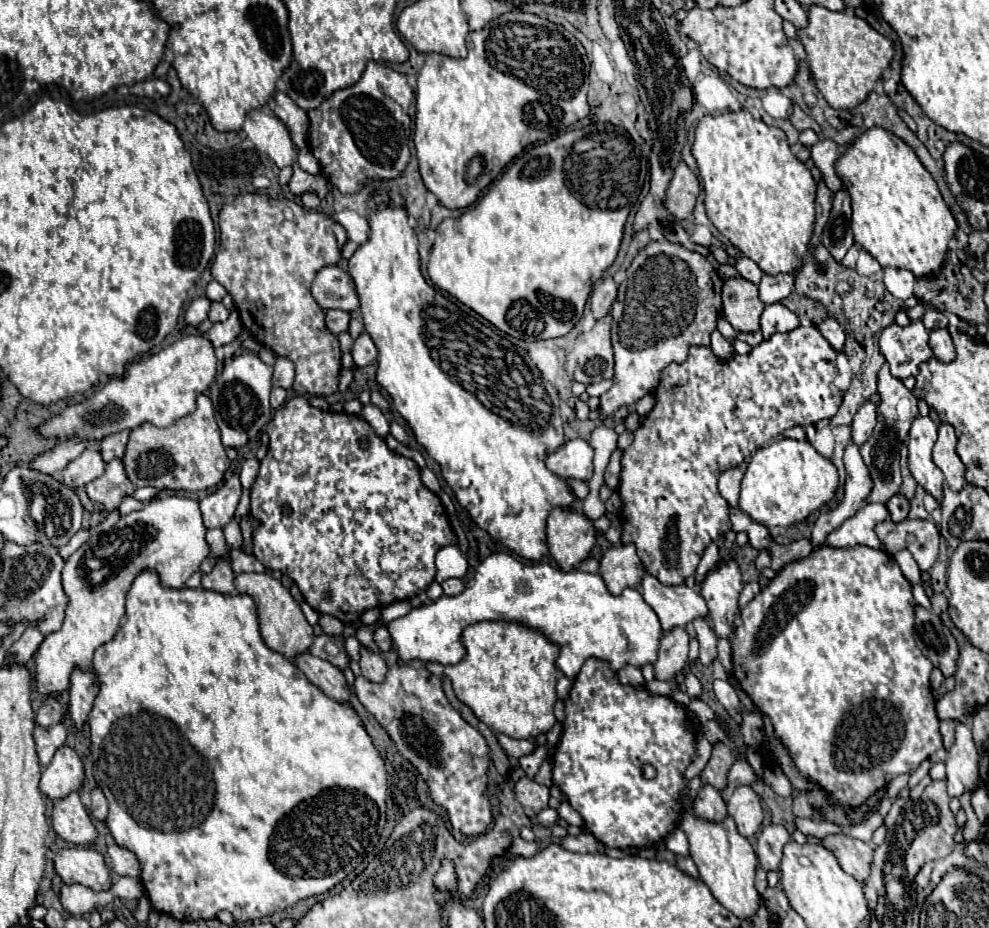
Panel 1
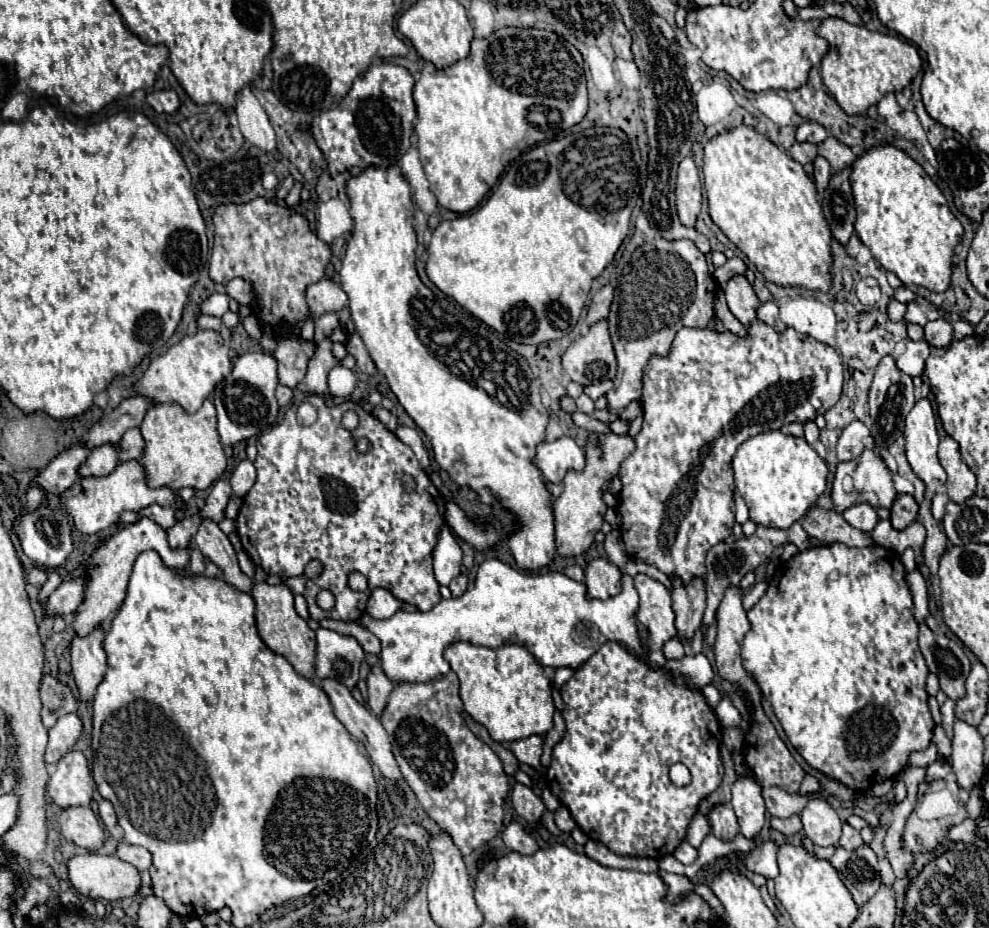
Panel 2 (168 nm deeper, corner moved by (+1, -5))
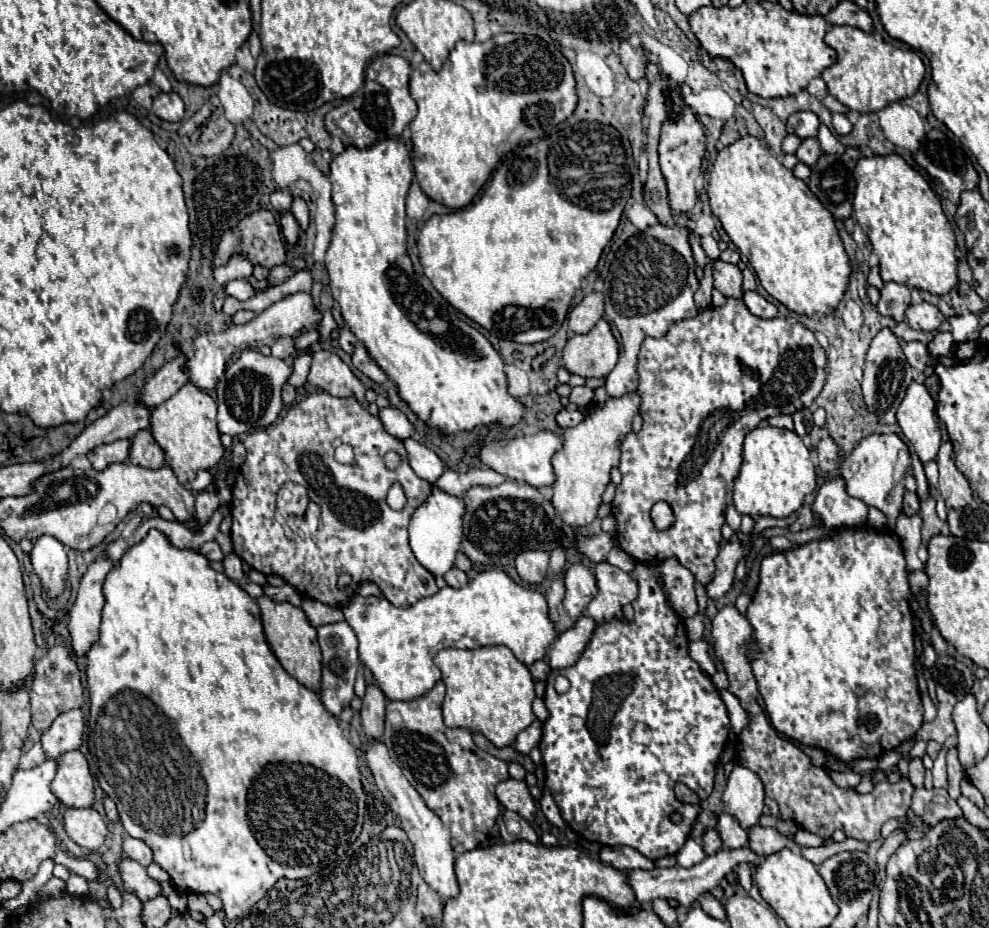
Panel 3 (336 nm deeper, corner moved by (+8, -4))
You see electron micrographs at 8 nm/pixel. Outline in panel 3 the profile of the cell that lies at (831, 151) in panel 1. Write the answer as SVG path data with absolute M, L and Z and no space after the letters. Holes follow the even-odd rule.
M823 124L819 126L817 138L819 138L821 148L823 148L827 154L841 154L841 152L845 150L845 146L839 142L839 138L837 138L827 126L823 126Z

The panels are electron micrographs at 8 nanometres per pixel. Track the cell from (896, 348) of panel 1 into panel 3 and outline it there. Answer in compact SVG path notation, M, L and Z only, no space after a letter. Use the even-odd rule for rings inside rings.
M907 342L907 344L903 344L903 350L905 350L905 356L907 356L909 364L911 364L915 370L923 372L925 366L927 366L927 360L929 360L929 350L927 350L927 346L925 346L923 342Z

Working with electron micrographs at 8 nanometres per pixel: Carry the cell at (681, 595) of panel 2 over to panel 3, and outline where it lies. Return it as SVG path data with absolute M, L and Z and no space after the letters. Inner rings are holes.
M667 558L657 566L657 574L663 578L665 594L675 612L681 618L689 618L697 614L697 598L695 598L695 576L679 564L677 558Z

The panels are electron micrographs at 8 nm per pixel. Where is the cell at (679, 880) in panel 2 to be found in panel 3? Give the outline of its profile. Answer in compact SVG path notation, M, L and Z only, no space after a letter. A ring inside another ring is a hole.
M739 848L739 850L721 850L715 856L707 856L703 862L691 866L691 868L683 868L683 866L673 866L673 868L655 868L655 870L627 870L627 884L631 886L637 902L641 906L653 902L655 898L675 898L679 900L683 910L689 910L691 904L703 894L709 892L711 888L715 888L719 884L721 878L725 878L729 872L733 872L733 868L741 862L749 862L749 864L759 864L759 858L755 852L751 852L749 848Z

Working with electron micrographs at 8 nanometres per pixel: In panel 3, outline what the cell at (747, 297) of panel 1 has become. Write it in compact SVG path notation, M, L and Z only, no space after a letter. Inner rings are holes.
M719 258L713 260L713 284L723 296L741 298L741 294L743 294L741 282L743 282L741 270L735 264L727 264Z

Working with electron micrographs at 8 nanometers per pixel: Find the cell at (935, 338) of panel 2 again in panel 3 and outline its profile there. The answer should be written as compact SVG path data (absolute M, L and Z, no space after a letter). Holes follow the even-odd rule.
M929 302L911 304L905 312L905 318L913 330L925 330L925 332L937 330L939 324L943 322L943 314L939 312L939 308Z

